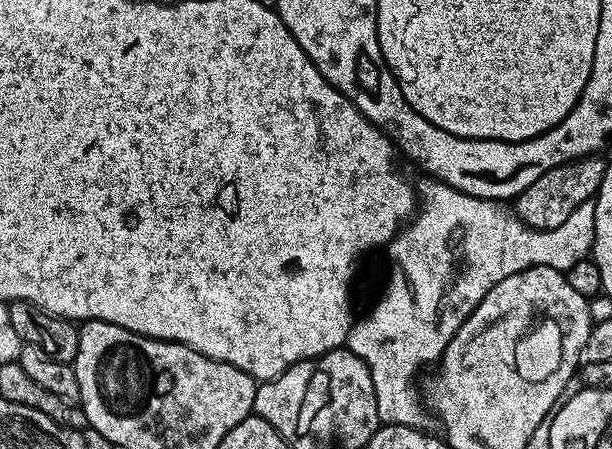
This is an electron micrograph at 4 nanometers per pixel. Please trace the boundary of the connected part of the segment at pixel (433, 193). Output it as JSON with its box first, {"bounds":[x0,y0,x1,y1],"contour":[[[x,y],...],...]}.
{"bounds":[345,176,594,430],"contour":[[[426,176],[416,186],[416,213],[399,229],[398,235],[385,247],[384,255],[390,261],[390,275],[382,295],[374,302],[370,314],[355,321],[346,337],[345,349],[351,350],[372,372],[372,388],[376,388],[376,412],[379,423],[387,426],[410,426],[413,430],[426,430],[432,414],[422,410],[414,377],[421,366],[433,367],[442,357],[448,340],[460,332],[460,326],[468,316],[500,284],[516,272],[524,272],[533,266],[555,266],[563,272],[572,268],[581,258],[591,253],[594,244],[594,203],[582,202],[560,224],[551,230],[537,230],[523,222],[509,205],[499,204],[492,198],[468,196],[456,188],[435,178]]]}

